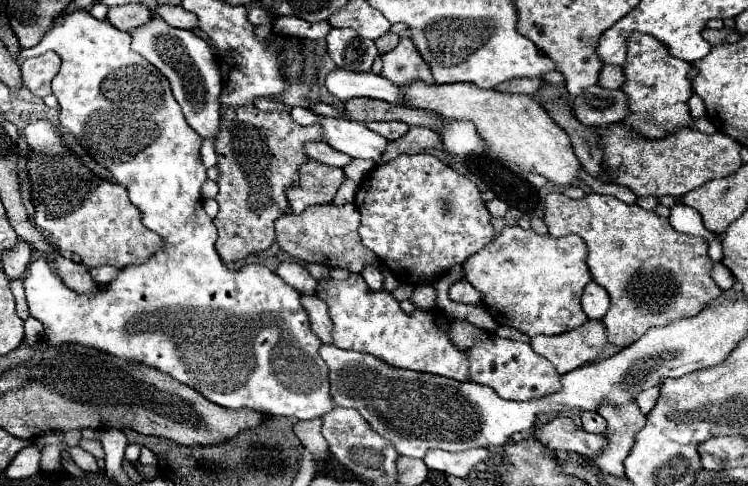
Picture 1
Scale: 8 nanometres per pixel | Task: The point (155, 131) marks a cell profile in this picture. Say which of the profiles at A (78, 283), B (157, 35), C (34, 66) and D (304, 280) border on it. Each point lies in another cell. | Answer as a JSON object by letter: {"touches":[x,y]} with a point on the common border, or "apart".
{"A":{"touches":[68,286]},"B":{"touches":[169,85]},"C":{"touches":[56,58]},"D":{"touches":[286,283]}}

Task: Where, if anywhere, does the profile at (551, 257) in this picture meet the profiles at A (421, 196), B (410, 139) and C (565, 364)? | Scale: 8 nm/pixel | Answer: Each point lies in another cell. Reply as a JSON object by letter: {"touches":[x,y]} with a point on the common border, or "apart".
{"A":{"touches":[479,250]},"B":"apart","C":{"touches":[561,332]}}

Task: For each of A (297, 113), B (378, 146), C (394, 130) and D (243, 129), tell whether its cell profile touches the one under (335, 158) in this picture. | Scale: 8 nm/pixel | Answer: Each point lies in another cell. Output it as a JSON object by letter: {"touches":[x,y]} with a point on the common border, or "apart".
{"A":"apart","B":{"touches":[336,149]},"C":"apart","D":{"touches":[306,143]}}

